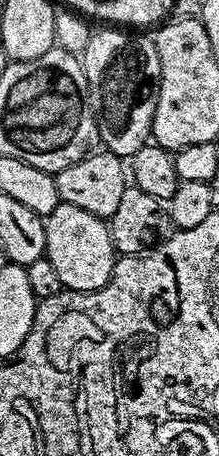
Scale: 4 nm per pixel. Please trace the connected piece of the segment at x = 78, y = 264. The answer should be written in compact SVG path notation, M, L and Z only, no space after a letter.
M60 202L53 213L49 213L43 221L45 225L46 258L53 261L53 269L61 276L64 288L71 293L94 293L97 289L108 286L111 274L117 262L117 252L111 240L111 228L104 220L93 213L85 213L85 209L77 209L77 205Z

